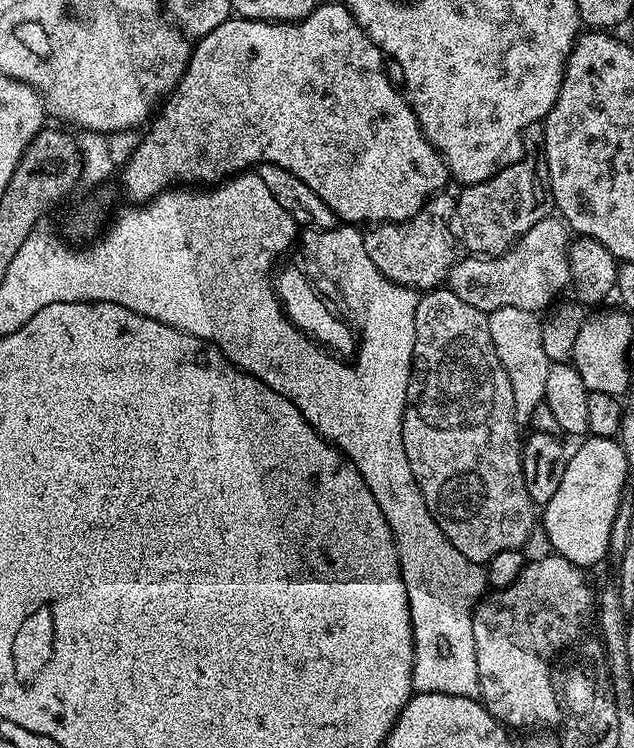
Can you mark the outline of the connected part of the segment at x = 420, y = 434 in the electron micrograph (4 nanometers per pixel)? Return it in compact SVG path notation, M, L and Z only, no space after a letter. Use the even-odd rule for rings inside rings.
M441 286L425 291L418 302L418 310L414 314L414 354L412 355L412 373L408 383L408 401L402 418L402 446L406 446L406 462L410 462L410 470L414 474L414 482L418 490L422 490L422 498L426 498L426 506L434 518L434 522L446 534L446 538L470 562L487 565L494 554L502 554L502 550L523 549L524 543L532 536L532 523L537 523L538 516L534 511L534 505L530 494L526 490L526 482L522 474L522 447L521 425L516 423L516 411L514 410L514 390L510 386L510 378L506 378L506 370L502 362L498 362L498 354L494 350L494 342L490 338L490 326L485 313L479 312L470 302L462 302L458 294L454 294L451 288Z

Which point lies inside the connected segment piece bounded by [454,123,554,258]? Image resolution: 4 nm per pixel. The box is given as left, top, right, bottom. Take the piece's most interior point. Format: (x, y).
(492, 216)

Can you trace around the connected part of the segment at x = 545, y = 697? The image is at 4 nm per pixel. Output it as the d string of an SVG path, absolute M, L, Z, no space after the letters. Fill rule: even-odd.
M547 555L541 560L529 559L513 584L485 595L472 611L480 687L478 699L495 720L512 730L540 728L543 724L552 724L556 719L561 719L562 704L553 681L552 684L548 681L544 655L570 647L584 632L584 616L591 617L594 612L594 588L592 590L584 577L585 569L561 556Z

